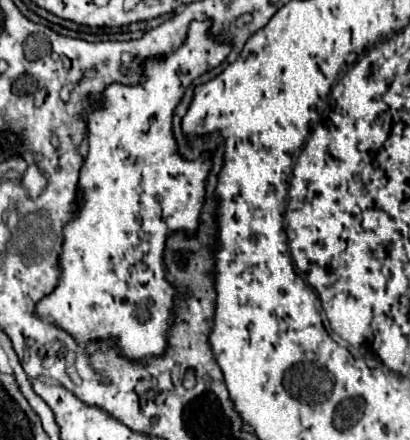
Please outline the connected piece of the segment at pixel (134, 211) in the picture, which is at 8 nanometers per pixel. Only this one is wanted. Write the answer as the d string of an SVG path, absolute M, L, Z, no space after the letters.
M192 21L190 23L190 31L188 31L188 39L186 43L174 51L172 55L166 55L166 59L152 59L146 61L144 69L146 69L146 81L142 85L130 87L130 85L118 85L112 83L110 87L106 87L104 95L102 95L102 105L92 111L88 115L88 147L90 153L86 155L82 173L80 173L80 191L82 191L82 199L80 199L80 213L76 215L76 219L72 219L66 227L64 227L64 249L60 255L60 267L62 267L62 275L60 275L60 283L58 287L52 291L52 295L46 295L38 305L36 305L36 313L38 315L52 315L54 323L58 327L64 327L70 335L76 337L78 343L84 343L88 339L98 339L98 337L114 337L122 355L126 359L142 359L144 355L160 355L160 351L164 351L166 347L166 335L168 335L168 327L172 325L172 297L176 295L174 287L166 281L166 271L164 271L164 263L162 263L162 251L164 251L164 239L174 233L174 231L186 231L188 235L196 233L198 229L198 215L202 209L202 201L204 201L204 185L206 185L206 177L210 171L210 157L202 155L196 161L184 161L178 151L176 151L176 139L172 135L172 113L178 105L178 101L182 99L186 87L192 83L192 79L200 77L204 71L220 65L228 55L228 43L220 43L220 39L210 39L208 37L208 23L200 23L200 21Z

